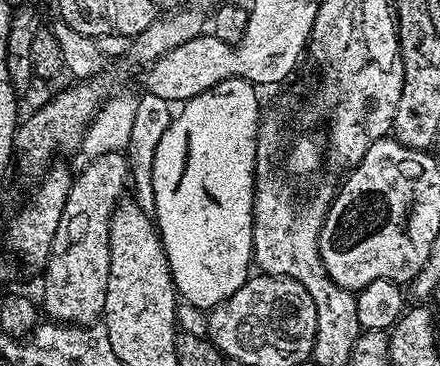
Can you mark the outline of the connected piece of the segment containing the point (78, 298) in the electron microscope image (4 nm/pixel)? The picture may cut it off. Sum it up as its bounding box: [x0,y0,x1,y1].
[41,153,130,326]

